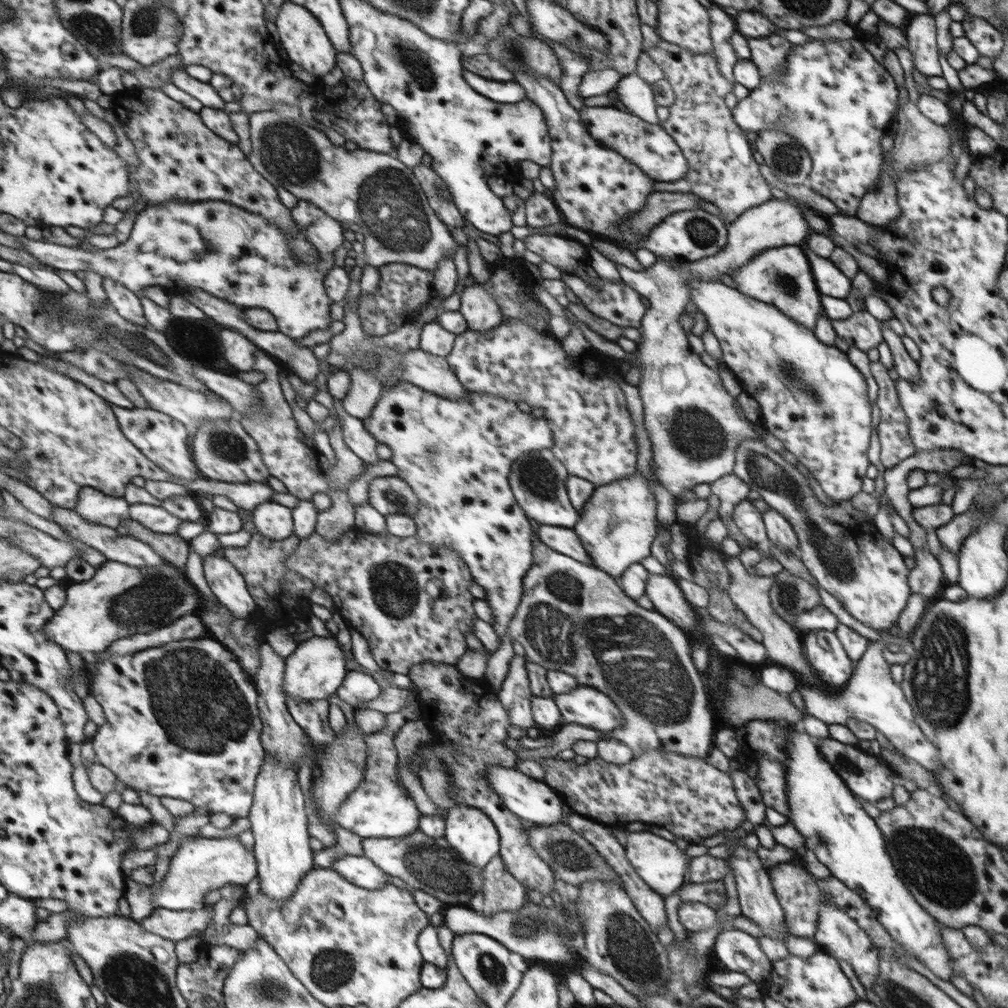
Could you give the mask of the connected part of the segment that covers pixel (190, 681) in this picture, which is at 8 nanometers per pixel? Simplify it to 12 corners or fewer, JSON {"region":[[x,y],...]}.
{"region":[[221,641],[86,657],[98,762],[251,815],[260,689]]}

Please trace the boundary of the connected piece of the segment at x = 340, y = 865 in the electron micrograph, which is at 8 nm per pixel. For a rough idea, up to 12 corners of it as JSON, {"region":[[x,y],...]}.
{"region":[[361,853],[333,868],[362,888],[379,889],[388,874]]}

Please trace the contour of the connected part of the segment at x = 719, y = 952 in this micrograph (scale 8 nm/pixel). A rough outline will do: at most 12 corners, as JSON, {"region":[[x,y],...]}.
{"region":[[738,929],[715,935],[712,953],[760,985],[773,967],[757,938]]}

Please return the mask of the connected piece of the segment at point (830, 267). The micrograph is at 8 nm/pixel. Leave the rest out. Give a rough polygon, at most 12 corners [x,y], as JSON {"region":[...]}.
{"region":[[809,247],[811,268],[822,294],[845,299],[851,280],[829,258]]}

